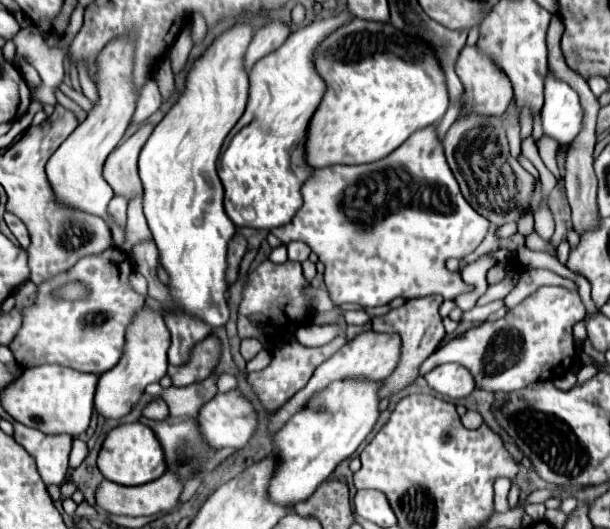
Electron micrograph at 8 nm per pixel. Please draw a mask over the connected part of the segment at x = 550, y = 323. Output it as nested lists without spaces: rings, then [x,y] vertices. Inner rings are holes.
[[[542,286],[518,306],[510,308],[504,318],[494,322],[482,322],[462,336],[440,346],[430,354],[422,366],[420,376],[428,374],[438,364],[456,362],[466,366],[476,386],[490,392],[514,392],[538,380],[556,380],[564,376],[576,358],[572,328],[576,322],[584,320],[586,308],[576,290],[566,290],[560,286]],[[522,340],[522,352],[520,352]]]

